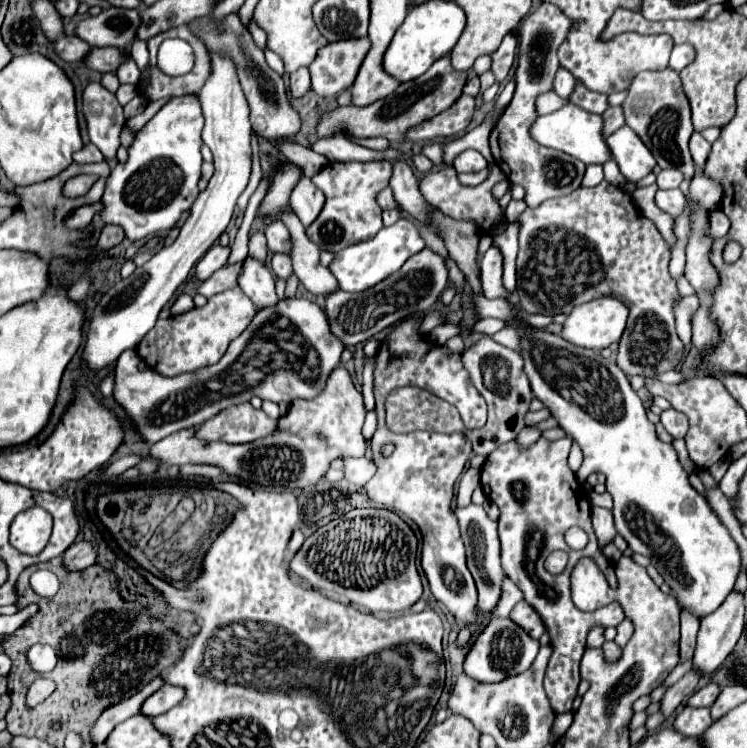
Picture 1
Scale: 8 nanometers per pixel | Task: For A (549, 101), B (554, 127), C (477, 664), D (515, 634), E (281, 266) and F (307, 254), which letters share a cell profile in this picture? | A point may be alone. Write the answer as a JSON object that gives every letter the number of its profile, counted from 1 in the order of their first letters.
{"A":1,"B":2,"C":3,"D":3,"E":4,"F":5}

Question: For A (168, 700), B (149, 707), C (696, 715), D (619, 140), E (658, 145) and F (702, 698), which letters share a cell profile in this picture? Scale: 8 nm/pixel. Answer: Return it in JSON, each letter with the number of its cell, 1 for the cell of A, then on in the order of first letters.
{"A":1,"B":1,"C":2,"D":3,"E":4,"F":5}

